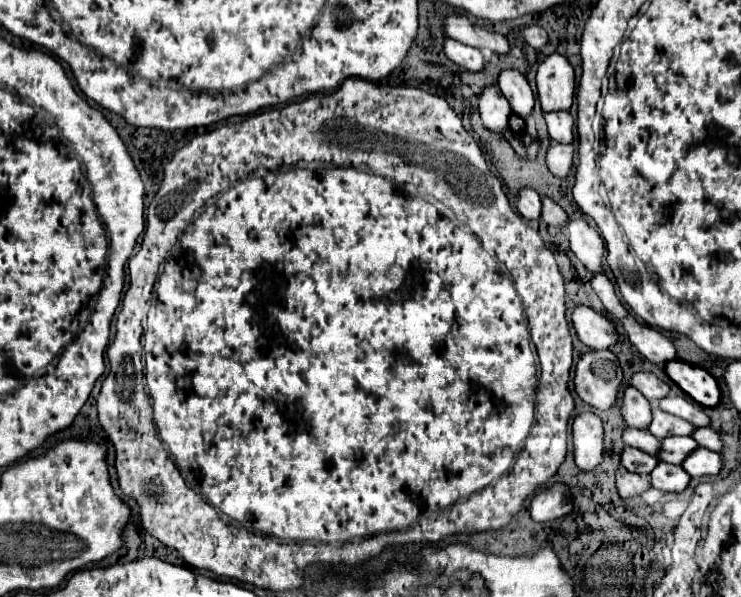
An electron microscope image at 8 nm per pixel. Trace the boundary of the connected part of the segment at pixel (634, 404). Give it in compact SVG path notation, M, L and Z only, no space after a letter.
M628 386L624 390L624 404L622 404L622 416L630 428L642 428L646 430L652 420L652 406L650 402L638 392L634 386Z

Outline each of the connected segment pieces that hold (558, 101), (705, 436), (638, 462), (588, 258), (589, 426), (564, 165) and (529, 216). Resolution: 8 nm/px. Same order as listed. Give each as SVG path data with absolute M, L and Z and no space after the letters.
M550 54L538 66L536 88L544 112L570 110L576 94L576 76L572 64L562 54Z
M710 426L694 430L694 436L692 436L692 438L698 440L698 444L700 444L702 448L708 448L708 450L714 450L714 452L720 452L722 446L724 446L720 432L716 432L716 430L710 428Z
M624 448L622 450L622 466L634 474L650 474L658 460L638 448Z
M576 218L568 224L568 236L570 236L570 248L582 260L582 264L594 272L602 274L602 260L604 260L604 242L598 236L594 228L588 226L586 220Z
M584 412L572 422L572 442L574 442L574 458L576 466L584 472L590 472L602 464L604 458L604 426L602 420Z
M556 144L556 146L548 148L546 164L554 176L566 178L570 168L572 168L572 158L574 158L574 146L572 144Z
M532 188L520 190L516 208L518 208L520 216L526 220L540 220L540 216L542 216L542 200L540 200L538 192Z

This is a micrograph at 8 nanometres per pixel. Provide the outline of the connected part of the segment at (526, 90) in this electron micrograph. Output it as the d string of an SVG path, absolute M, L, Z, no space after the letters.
M506 70L498 76L498 86L506 100L512 106L512 112L520 118L528 118L534 110L534 92L524 78L522 72L518 70Z

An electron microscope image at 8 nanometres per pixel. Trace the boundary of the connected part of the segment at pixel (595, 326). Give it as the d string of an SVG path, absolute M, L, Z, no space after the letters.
M578 306L572 314L572 324L578 332L580 342L584 342L592 350L606 350L618 342L616 326L600 312Z

